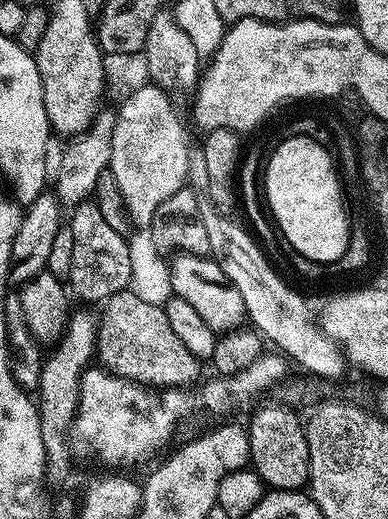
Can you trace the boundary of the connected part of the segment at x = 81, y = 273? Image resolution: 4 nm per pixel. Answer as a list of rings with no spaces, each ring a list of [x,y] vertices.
[[[95,201],[81,202],[71,211],[70,225],[74,232],[74,256],[70,260],[70,272],[66,279],[71,293],[84,302],[103,304],[110,296],[120,290],[129,289],[130,276],[130,248],[125,235],[114,232],[102,212],[98,212]]]

